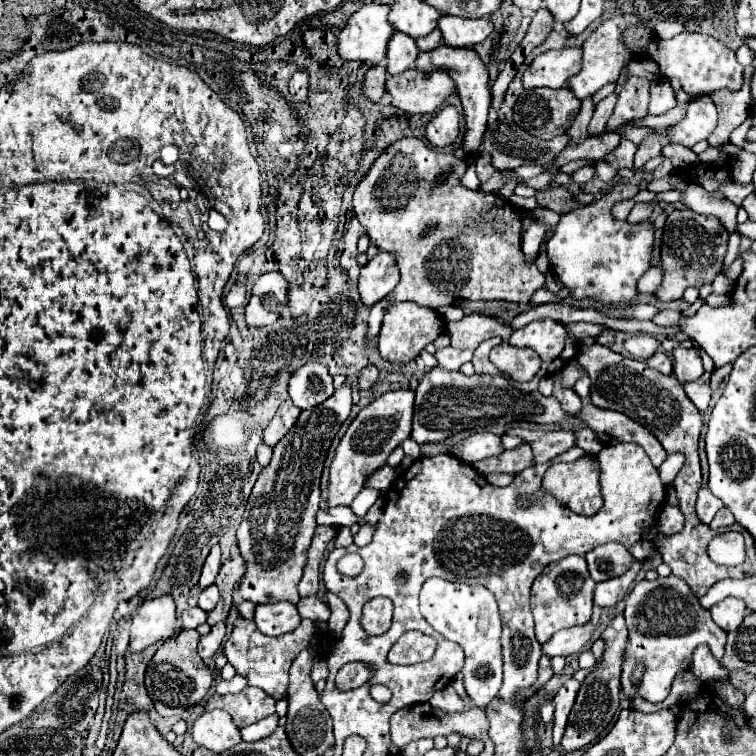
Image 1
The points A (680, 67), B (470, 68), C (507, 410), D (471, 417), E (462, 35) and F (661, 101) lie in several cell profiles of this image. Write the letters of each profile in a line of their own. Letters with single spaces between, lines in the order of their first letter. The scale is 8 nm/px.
A
B
C D
E
F

